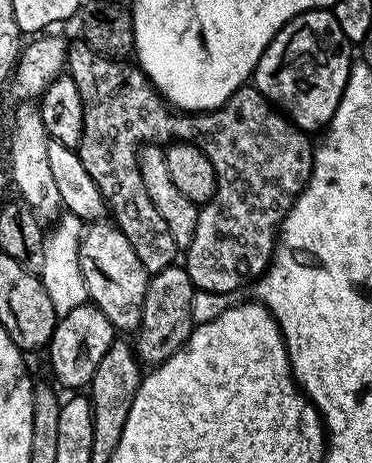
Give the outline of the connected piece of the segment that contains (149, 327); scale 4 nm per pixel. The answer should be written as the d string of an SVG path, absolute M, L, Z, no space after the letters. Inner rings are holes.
M183 265L167 267L149 278L142 305L142 321L134 335L135 355L141 364L159 365L166 362L188 340L194 326L194 300L197 294L188 276L188 268Z

